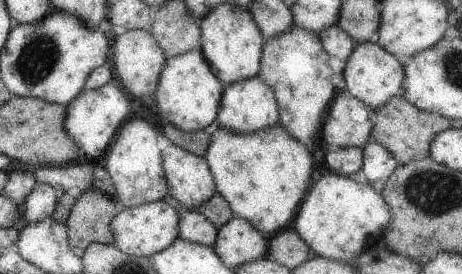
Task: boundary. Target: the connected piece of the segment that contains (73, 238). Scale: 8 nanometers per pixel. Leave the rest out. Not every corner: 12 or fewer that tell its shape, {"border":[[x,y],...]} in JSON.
{"border":[[96,190],[82,192],[67,222],[82,258],[93,243],[113,245],[110,222],[120,207]]}

